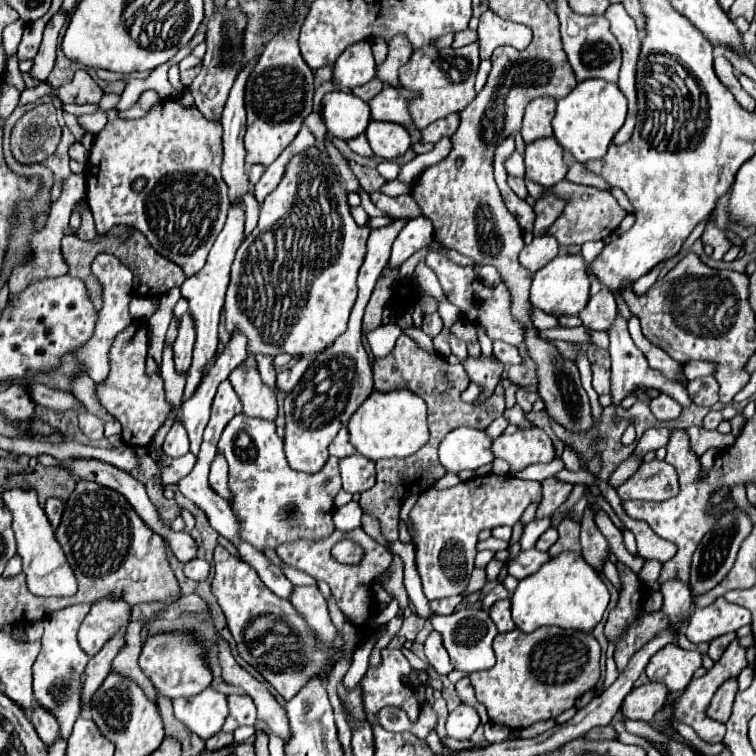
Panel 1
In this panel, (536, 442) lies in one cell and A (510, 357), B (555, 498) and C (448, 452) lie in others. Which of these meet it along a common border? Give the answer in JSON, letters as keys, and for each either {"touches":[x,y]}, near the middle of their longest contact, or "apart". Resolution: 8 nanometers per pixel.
{"A":"apart","B":"apart","C":{"touches":[492,449]}}

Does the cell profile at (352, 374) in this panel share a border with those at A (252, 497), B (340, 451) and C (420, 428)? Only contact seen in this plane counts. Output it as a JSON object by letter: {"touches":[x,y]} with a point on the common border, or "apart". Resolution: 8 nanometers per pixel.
{"A":{"touches":[299,470]},"B":{"touches":[334,438]},"C":{"touches":[359,406]}}

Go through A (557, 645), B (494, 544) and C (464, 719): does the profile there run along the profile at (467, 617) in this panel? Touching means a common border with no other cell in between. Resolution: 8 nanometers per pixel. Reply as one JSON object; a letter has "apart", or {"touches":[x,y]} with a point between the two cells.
{"A":{"touches":[495,658]},"B":"apart","C":"apart"}

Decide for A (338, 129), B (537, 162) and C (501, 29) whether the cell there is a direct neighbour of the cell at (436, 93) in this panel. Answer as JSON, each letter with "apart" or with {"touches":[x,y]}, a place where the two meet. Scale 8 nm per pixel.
{"A":"apart","B":"apart","C":{"touches":[478,51]}}

